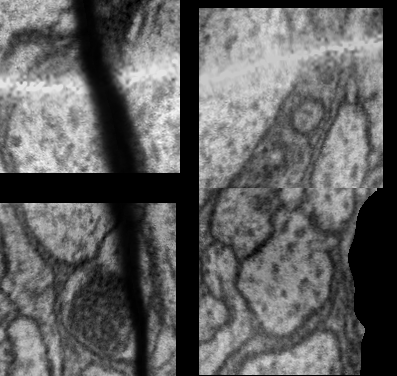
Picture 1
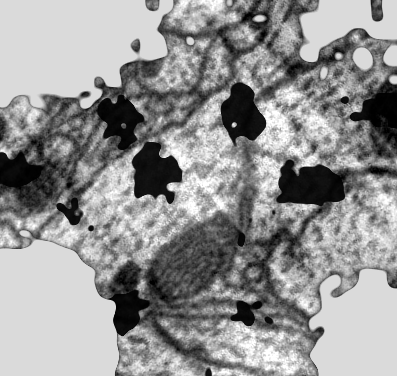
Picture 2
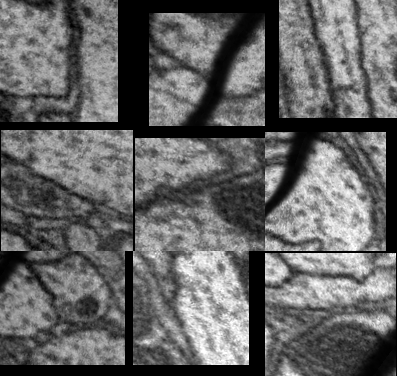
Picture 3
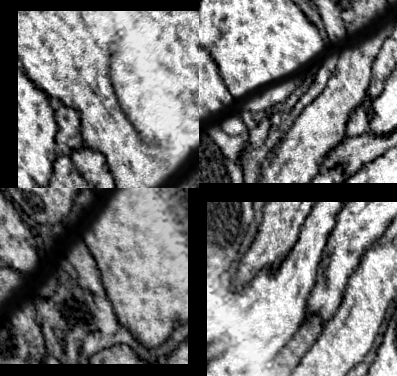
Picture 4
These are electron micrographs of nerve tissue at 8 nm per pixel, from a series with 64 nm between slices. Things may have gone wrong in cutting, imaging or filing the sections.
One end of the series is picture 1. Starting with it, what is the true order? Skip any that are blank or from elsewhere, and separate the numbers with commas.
1, 3, 2, 4

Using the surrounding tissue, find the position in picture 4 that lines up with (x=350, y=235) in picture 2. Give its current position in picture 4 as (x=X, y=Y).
(x=256, y=52)

